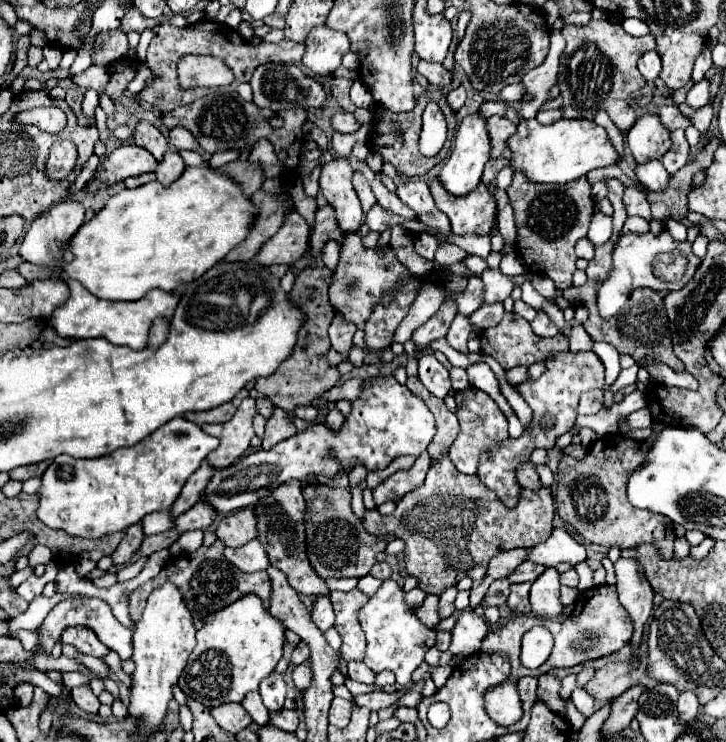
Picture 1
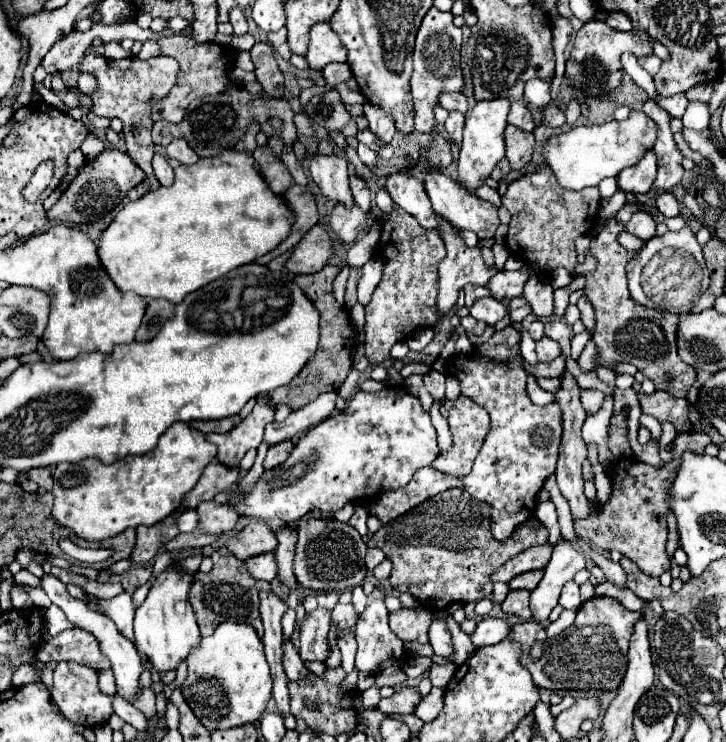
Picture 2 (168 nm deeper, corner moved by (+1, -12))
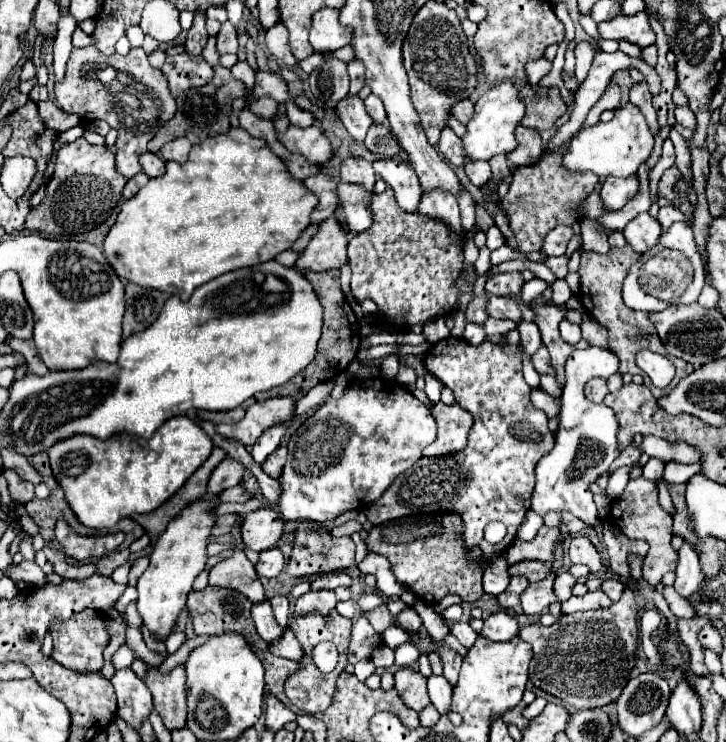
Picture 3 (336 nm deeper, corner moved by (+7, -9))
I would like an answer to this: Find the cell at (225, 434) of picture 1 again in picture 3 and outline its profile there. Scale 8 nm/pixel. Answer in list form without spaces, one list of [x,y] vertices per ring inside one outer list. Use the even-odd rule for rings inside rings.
[[[290,397],[266,399],[262,403],[256,401],[246,409],[242,421],[234,425],[216,425],[216,433],[220,433],[224,439],[236,439],[238,443],[250,447],[266,427],[274,425],[276,421],[286,421],[292,415],[294,401],[290,401]]]

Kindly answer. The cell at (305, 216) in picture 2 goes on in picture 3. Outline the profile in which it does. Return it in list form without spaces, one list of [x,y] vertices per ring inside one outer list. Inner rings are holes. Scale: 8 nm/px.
[[[318,173],[318,175],[312,175],[312,177],[304,179],[304,187],[318,197],[318,205],[314,207],[314,211],[310,215],[310,223],[318,225],[324,219],[328,219],[334,213],[336,205],[338,205],[336,181],[330,175]]]

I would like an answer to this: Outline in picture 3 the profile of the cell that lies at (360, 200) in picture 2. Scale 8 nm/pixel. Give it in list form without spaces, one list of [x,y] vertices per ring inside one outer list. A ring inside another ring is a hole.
[[[346,159],[340,169],[340,177],[344,183],[356,183],[362,185],[366,191],[374,189],[376,173],[372,169],[372,163],[364,159]]]

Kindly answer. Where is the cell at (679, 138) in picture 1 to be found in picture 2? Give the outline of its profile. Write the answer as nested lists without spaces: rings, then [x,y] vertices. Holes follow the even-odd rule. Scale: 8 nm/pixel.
[[[646,100],[642,108],[652,120],[656,120],[658,126],[658,138],[654,144],[654,152],[658,158],[658,176],[654,180],[654,192],[668,192],[672,190],[684,176],[682,168],[682,154],[672,140],[670,132],[670,116],[666,110],[656,106],[654,100]]]

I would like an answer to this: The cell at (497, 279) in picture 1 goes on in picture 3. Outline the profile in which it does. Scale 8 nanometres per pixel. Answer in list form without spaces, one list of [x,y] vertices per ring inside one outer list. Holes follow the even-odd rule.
[[[500,273],[498,277],[490,277],[486,281],[486,291],[490,295],[516,295],[520,301],[520,287],[522,287],[524,279],[520,273]]]

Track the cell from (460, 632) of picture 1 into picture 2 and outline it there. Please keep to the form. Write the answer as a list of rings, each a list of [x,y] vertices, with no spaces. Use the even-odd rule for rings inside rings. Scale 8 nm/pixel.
[[[484,618],[478,622],[476,632],[470,636],[476,648],[488,646],[488,644],[496,644],[508,638],[510,632],[510,622],[504,618]]]

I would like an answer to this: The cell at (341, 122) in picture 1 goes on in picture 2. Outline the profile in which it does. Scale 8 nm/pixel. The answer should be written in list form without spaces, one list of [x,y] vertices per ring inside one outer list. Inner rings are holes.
[[[362,130],[362,132],[358,132],[358,142],[362,142],[362,144],[366,144],[366,146],[370,146],[374,152],[378,152],[380,150],[380,146],[382,146],[382,142],[376,138],[376,134],[374,132],[370,132],[370,130]]]

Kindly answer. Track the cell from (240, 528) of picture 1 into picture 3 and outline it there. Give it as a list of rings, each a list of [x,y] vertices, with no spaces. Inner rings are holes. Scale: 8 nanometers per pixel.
[[[258,509],[244,517],[242,539],[244,545],[256,553],[276,547],[284,533],[284,521],[272,509]]]

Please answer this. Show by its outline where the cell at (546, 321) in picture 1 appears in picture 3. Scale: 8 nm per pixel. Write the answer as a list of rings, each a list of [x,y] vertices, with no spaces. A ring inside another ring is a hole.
[[[542,345],[542,347],[532,355],[532,363],[534,363],[534,367],[536,367],[536,371],[538,371],[538,373],[550,373],[550,375],[554,375],[546,345]]]

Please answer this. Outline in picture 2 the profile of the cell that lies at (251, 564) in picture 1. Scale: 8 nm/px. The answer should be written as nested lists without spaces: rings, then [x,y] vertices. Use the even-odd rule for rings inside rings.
[[[266,552],[266,554],[260,554],[260,556],[252,556],[252,558],[246,560],[246,570],[256,580],[272,582],[276,578],[276,558],[274,558],[272,552]]]

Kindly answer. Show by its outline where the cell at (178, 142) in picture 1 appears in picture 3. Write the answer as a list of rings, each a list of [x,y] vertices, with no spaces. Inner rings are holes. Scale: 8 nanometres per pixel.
[[[180,137],[180,139],[174,139],[174,141],[166,143],[166,145],[160,149],[160,153],[164,155],[164,159],[166,159],[166,161],[186,163],[188,153],[190,153],[190,147],[192,147],[192,145],[190,145],[188,141],[182,141],[182,137]]]

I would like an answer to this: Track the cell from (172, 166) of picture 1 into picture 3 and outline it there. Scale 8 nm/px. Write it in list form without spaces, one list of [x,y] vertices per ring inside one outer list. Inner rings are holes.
[[[144,153],[140,157],[140,165],[142,165],[142,171],[150,177],[160,177],[164,173],[164,161],[154,153]]]

